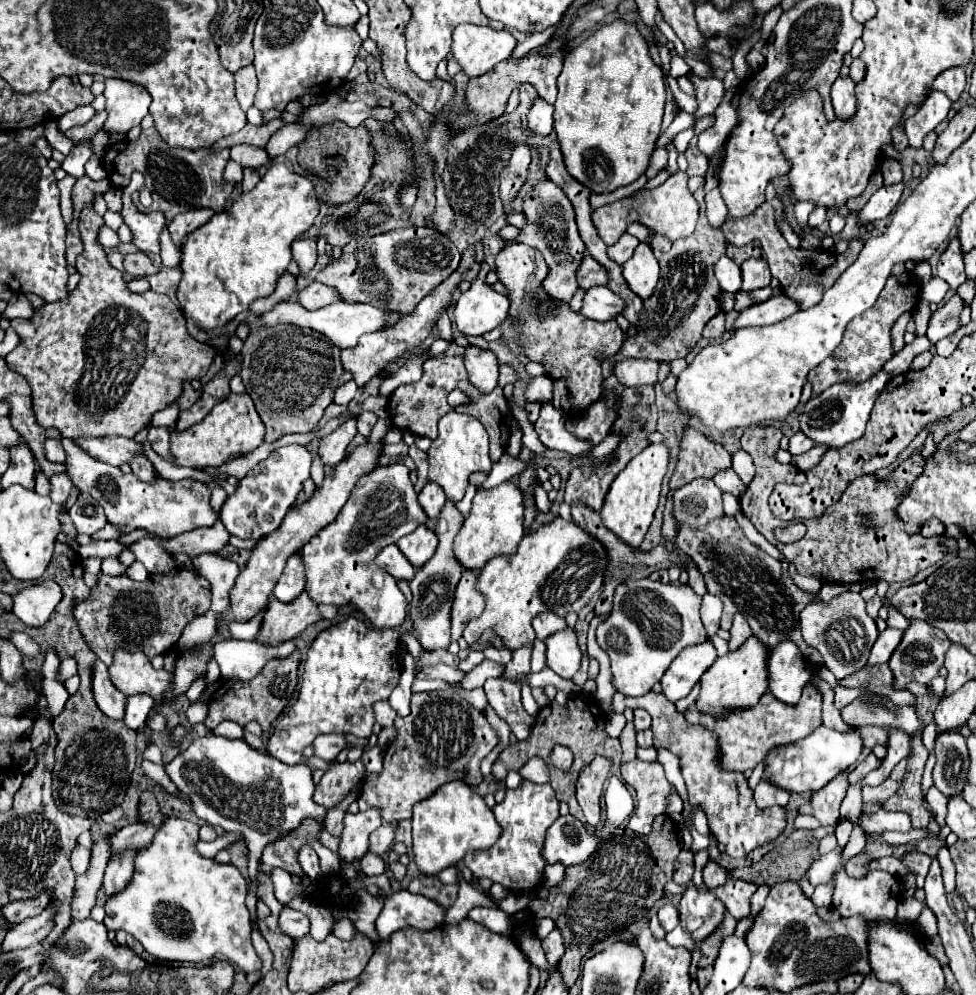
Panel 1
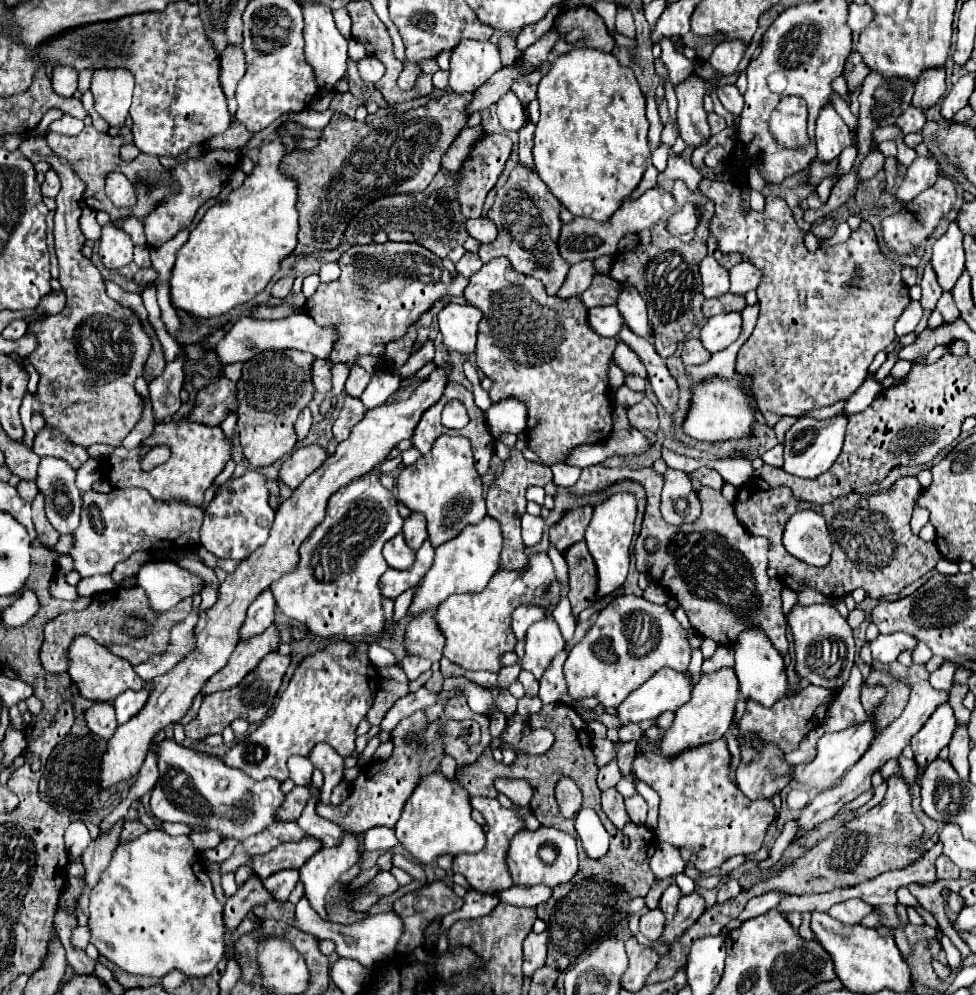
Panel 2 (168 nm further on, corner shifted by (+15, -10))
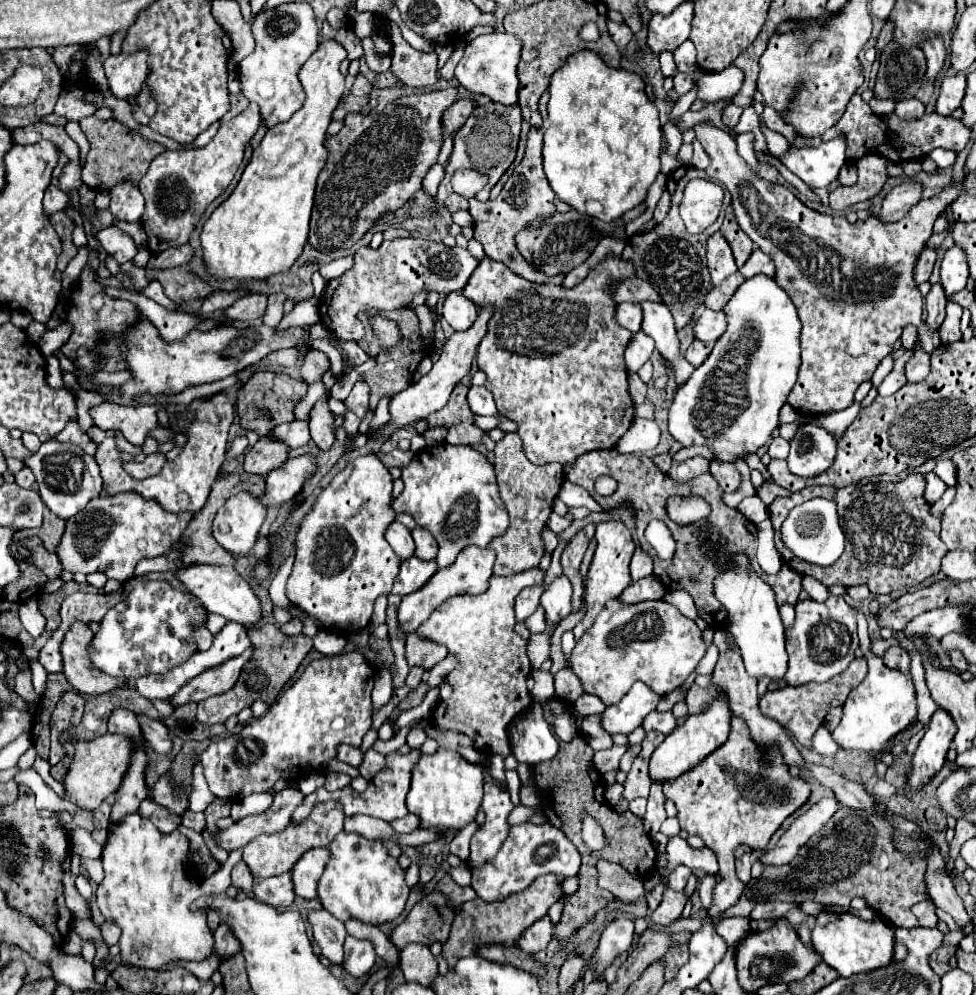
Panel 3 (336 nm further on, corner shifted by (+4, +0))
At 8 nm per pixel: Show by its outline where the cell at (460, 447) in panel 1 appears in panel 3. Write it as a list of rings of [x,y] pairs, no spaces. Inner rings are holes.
[[[439,443],[425,447],[401,471],[401,479],[405,489],[395,499],[395,511],[411,513],[417,525],[433,533],[439,543],[439,567],[451,565],[467,545],[489,545],[509,527],[509,515],[499,497],[493,465],[483,453],[469,445]]]

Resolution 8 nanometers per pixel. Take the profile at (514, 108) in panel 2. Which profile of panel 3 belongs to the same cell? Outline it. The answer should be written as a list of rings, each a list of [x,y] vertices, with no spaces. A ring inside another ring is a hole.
[[[493,31],[489,35],[479,35],[467,43],[465,55],[455,69],[455,79],[475,95],[487,95],[495,103],[517,105],[519,101],[519,77],[517,63],[521,55],[521,43],[517,37],[501,31]]]

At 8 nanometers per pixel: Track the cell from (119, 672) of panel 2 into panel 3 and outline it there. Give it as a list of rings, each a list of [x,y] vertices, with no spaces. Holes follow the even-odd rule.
[[[87,623],[71,625],[71,629],[65,633],[65,639],[61,643],[63,673],[79,693],[101,695],[101,693],[109,693],[117,687],[123,687],[127,679],[111,677],[111,675],[95,669],[95,665],[89,659],[89,649],[87,649],[89,643],[93,641],[93,637],[95,637],[95,633],[89,629]]]

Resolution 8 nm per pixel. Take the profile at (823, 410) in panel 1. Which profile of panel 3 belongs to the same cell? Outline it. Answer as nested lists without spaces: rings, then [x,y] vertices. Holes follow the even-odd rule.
[[[805,423],[791,439],[791,453],[787,457],[789,469],[801,477],[815,477],[831,467],[837,453],[837,439],[827,429]]]

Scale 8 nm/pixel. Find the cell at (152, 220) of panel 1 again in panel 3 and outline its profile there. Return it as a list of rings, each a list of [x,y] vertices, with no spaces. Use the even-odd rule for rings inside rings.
[[[111,225],[107,229],[101,229],[97,233],[97,239],[101,241],[103,249],[117,259],[117,263],[131,261],[137,255],[135,241],[127,233],[123,233],[119,227],[115,227],[115,225]]]

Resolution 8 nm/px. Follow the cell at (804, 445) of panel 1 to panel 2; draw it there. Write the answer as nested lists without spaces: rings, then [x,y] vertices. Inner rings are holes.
[[[776,445],[776,447],[772,447],[770,451],[766,451],[766,453],[762,453],[760,457],[762,457],[762,461],[766,463],[766,465],[772,465],[772,467],[780,467],[782,463],[784,463],[784,459],[782,459],[782,445]]]

